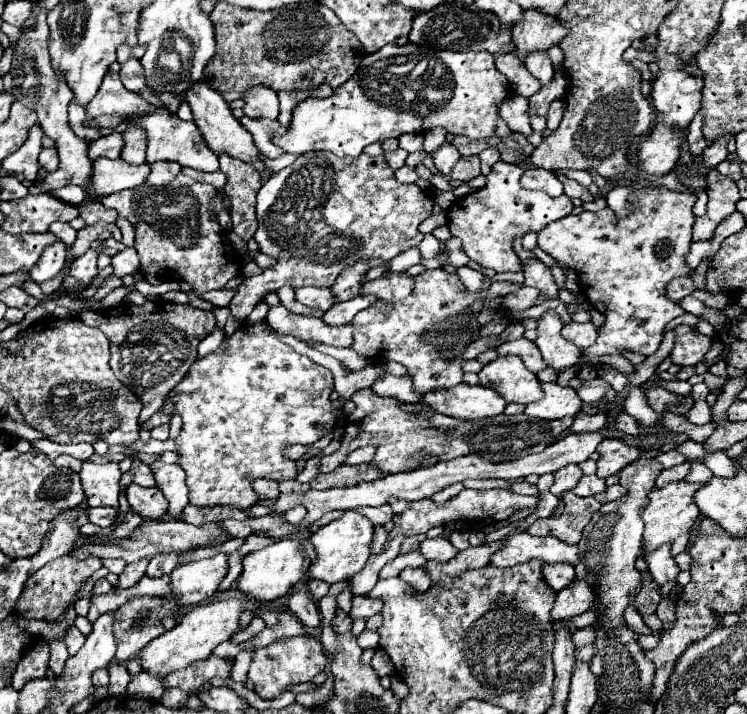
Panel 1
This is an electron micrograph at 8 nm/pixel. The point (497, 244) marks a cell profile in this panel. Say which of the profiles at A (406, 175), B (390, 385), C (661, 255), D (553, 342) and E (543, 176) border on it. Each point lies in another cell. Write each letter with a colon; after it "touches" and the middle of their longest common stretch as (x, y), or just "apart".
A: apart
B: apart
C: touches (553, 221)
D: apart
E: touches (535, 190)

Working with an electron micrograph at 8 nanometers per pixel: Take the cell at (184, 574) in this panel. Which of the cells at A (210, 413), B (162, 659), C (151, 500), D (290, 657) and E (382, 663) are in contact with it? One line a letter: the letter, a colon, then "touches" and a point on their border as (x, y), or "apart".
A: apart
B: touches (200, 603)
C: apart
D: apart
E: apart

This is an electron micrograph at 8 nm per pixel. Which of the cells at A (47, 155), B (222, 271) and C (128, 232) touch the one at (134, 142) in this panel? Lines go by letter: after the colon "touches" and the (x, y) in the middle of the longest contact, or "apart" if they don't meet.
A: apart
B: apart
C: apart

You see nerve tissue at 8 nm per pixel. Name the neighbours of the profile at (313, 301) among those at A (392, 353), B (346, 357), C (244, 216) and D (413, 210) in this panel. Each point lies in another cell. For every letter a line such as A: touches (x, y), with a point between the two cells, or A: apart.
A: apart
B: apart
C: apart
D: touches (313, 285)

